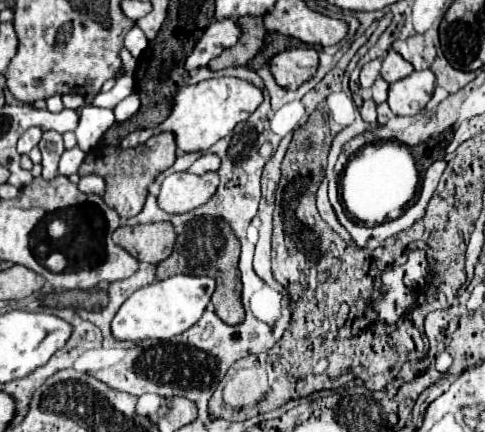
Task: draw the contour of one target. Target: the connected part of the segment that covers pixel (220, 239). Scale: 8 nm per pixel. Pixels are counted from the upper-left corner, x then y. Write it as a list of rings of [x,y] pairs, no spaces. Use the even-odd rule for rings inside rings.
[[[196,216],[184,222],[182,230],[176,232],[176,244],[170,258],[162,260],[156,266],[156,280],[164,280],[174,274],[190,274],[190,276],[210,276],[216,280],[216,298],[210,302],[214,304],[216,316],[234,326],[244,320],[244,310],[240,302],[240,274],[238,274],[238,240],[234,238],[232,228],[222,222],[220,218],[210,216]]]

